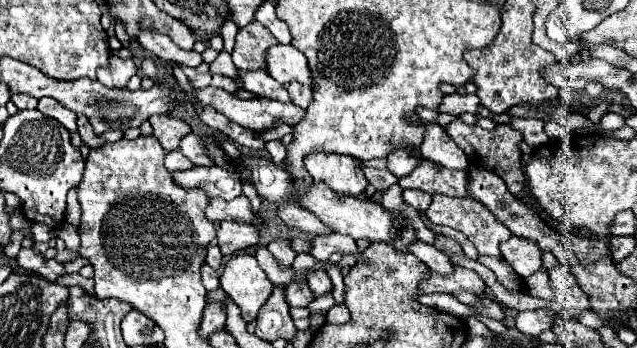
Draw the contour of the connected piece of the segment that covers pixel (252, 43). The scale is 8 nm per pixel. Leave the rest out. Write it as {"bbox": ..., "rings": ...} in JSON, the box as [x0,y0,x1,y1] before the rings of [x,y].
{"bbox":[232,22,278,72],"rings":[[[252,22],[238,30],[232,60],[237,69],[244,72],[266,68],[264,50],[276,42],[278,40],[260,22]]]}

